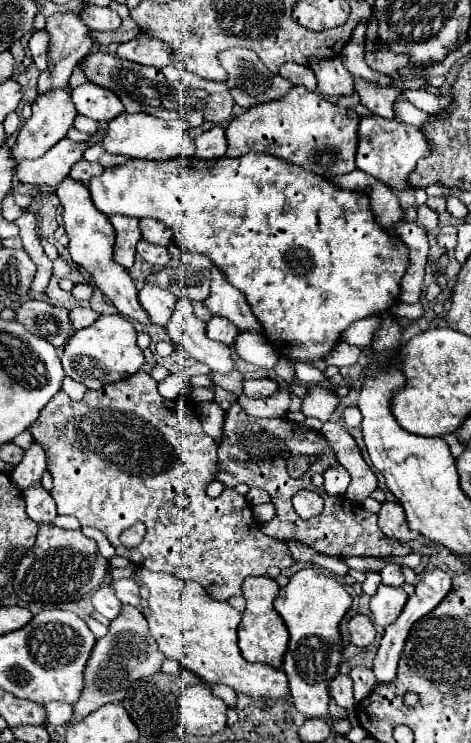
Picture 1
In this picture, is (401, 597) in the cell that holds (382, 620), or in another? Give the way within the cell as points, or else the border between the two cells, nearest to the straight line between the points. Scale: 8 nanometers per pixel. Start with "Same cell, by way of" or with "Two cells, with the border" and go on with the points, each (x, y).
Same cell, by way of (381, 600)

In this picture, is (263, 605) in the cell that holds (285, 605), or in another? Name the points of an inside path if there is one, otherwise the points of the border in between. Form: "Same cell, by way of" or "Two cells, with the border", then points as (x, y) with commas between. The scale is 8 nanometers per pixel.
Two cells, with the border (280, 587), (273, 604), (290, 634), (288, 650), (284, 657), (282, 669)

